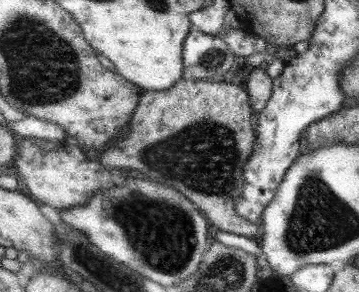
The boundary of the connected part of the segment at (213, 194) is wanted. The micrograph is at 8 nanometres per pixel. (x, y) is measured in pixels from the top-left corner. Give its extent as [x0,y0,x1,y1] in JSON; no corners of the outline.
[87,78,258,238]

